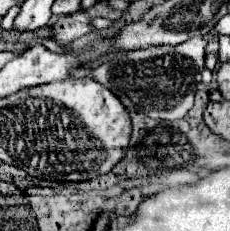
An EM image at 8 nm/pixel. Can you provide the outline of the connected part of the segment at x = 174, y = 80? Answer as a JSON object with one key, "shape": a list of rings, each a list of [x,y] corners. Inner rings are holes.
{"shape":[[[209,35],[192,37],[180,45],[158,45],[138,51],[116,51],[104,57],[92,77],[106,85],[130,113],[144,113],[158,121],[182,119],[194,105],[194,95],[204,69],[204,49]]]}

